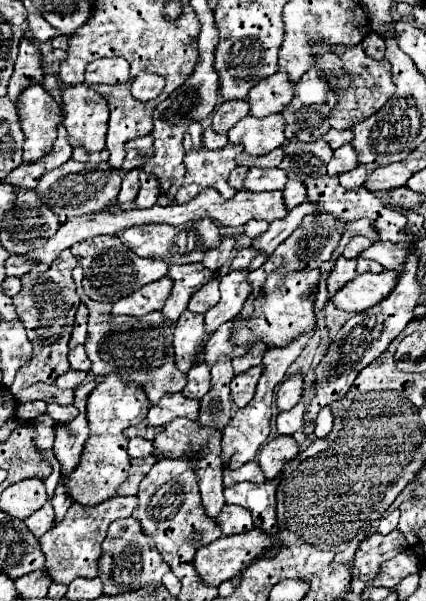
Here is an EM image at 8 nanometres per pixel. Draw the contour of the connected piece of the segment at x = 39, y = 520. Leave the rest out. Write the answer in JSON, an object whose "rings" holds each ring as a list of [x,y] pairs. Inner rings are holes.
{"rings":[[[46,502],[38,512],[34,512],[32,516],[28,516],[26,520],[24,520],[24,524],[28,526],[28,530],[36,536],[36,538],[40,538],[44,532],[48,532],[50,528],[52,528],[52,524],[54,524],[54,508],[52,508],[52,504],[50,502]]]}

